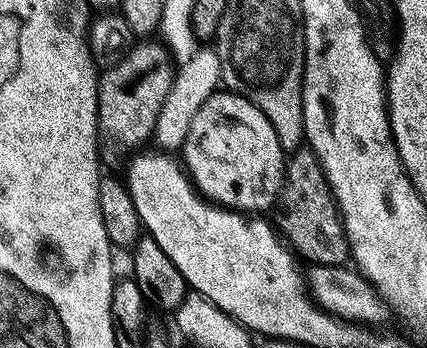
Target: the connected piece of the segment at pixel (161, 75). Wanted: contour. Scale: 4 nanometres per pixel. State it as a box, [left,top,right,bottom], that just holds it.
[99,38,174,170]

